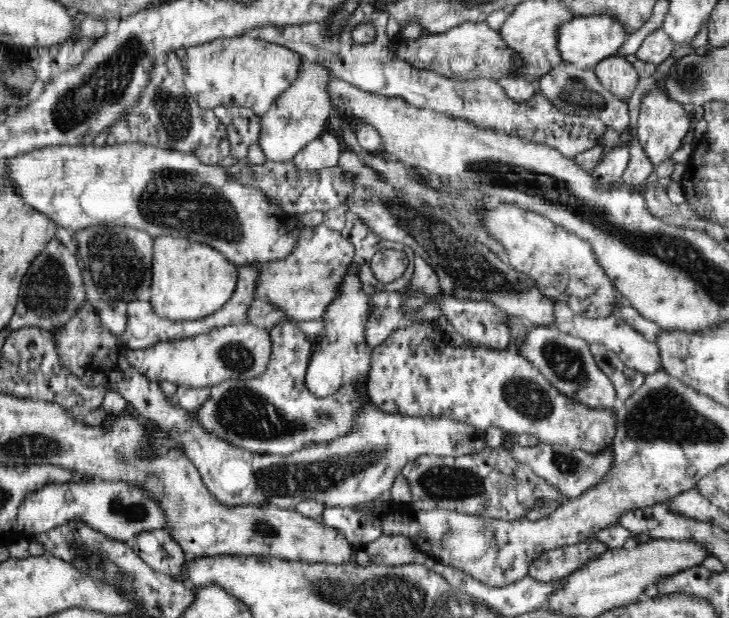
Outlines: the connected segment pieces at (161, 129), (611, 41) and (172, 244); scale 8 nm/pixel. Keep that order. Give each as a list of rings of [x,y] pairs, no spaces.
[[[172,51],[167,52],[165,55],[159,56],[152,65],[150,84],[146,84],[144,87],[141,98],[115,123],[98,133],[93,144],[106,146],[124,144],[126,142],[141,142],[142,144],[151,144],[162,149],[192,153],[204,164],[219,164],[221,160],[229,156],[230,152],[226,127],[219,121],[213,109],[201,108],[195,96],[186,90],[183,82],[183,68],[176,53]]]
[[[614,15],[576,16],[570,22],[558,26],[558,51],[564,61],[584,69],[594,68],[597,62],[616,54],[628,36],[624,25]]]
[[[157,236],[153,242],[153,267],[146,296],[154,313],[170,321],[192,321],[211,316],[234,295],[237,266],[211,246],[186,238]]]

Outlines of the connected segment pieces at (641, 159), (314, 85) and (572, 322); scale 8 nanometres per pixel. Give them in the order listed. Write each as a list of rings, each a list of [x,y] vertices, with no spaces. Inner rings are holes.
[[[637,138],[629,141],[628,147],[630,160],[624,168],[624,174],[620,176],[620,181],[630,187],[642,187],[647,180],[654,177],[654,165],[650,163],[650,157],[646,155]]]
[[[302,57],[298,72],[297,80],[278,96],[274,104],[259,119],[258,143],[267,161],[292,160],[305,144],[318,138],[327,129],[329,111],[334,108],[327,93],[328,82],[333,77],[332,72],[316,60],[305,57]]]
[[[557,304],[553,326],[556,326],[560,332],[584,340],[588,344],[594,342],[606,345],[610,351],[614,351],[620,357],[624,365],[645,375],[654,374],[663,368],[657,344],[649,342],[641,332],[634,330],[623,319],[613,315],[608,318],[587,318],[586,316],[577,316],[570,306]]]

